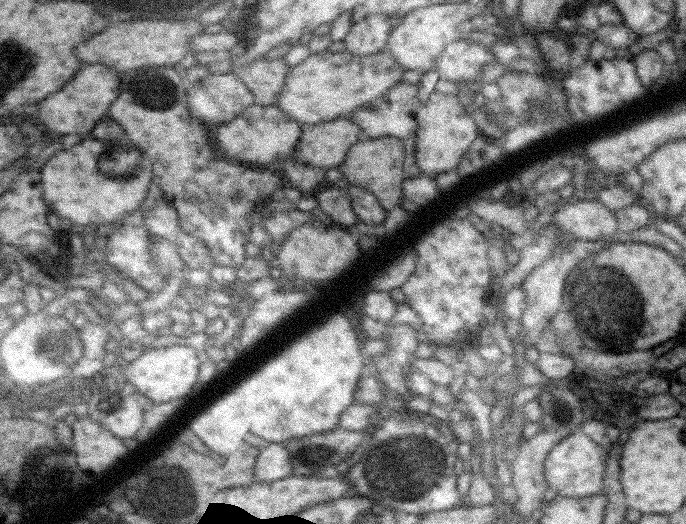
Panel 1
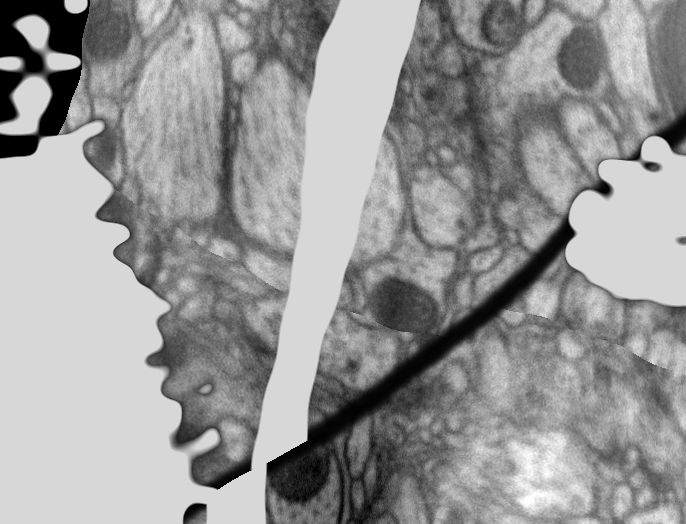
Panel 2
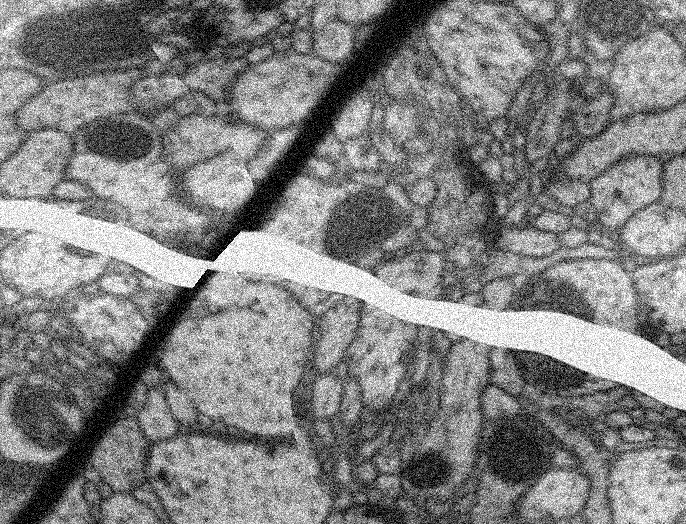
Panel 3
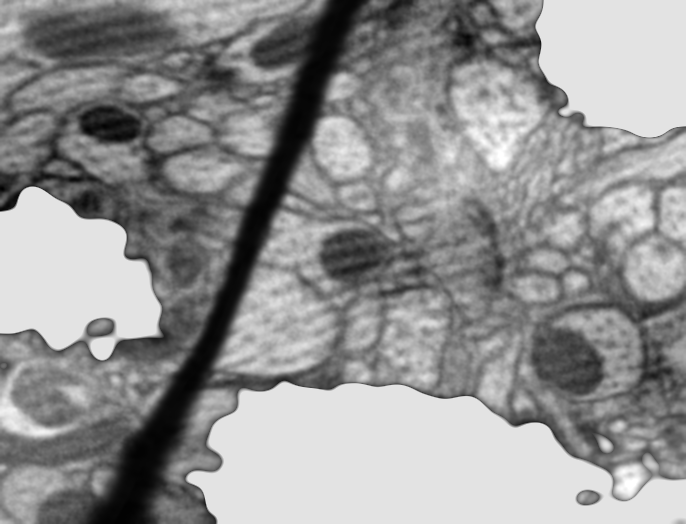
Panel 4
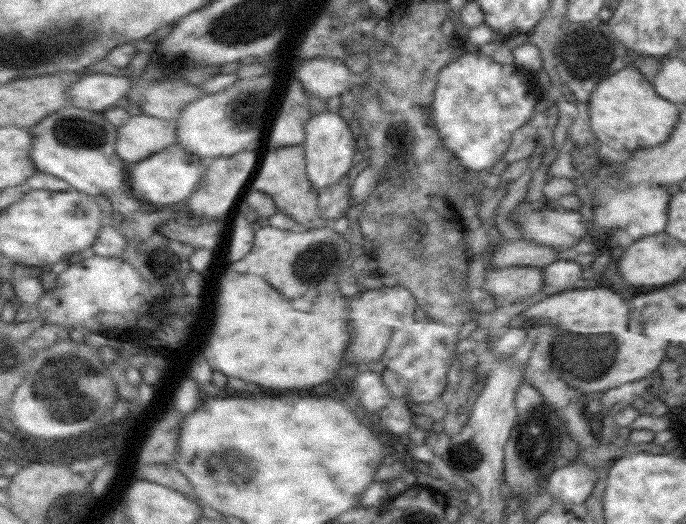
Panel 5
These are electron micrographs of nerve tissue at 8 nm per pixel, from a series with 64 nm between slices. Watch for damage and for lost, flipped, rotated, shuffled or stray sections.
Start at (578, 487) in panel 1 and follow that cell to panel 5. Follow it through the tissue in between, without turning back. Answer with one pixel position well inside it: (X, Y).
(574, 483)

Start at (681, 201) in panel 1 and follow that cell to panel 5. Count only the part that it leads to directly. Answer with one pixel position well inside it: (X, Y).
(629, 211)

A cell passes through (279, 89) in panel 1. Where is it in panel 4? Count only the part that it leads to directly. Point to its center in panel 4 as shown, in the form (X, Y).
(211, 109)

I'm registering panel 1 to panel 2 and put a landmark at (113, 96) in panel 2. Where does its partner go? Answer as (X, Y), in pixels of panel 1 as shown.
(258, 454)

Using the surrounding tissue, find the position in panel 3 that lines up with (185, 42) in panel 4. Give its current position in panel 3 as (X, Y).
(173, 1)

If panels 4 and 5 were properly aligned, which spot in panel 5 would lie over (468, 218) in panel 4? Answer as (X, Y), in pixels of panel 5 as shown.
(431, 213)

